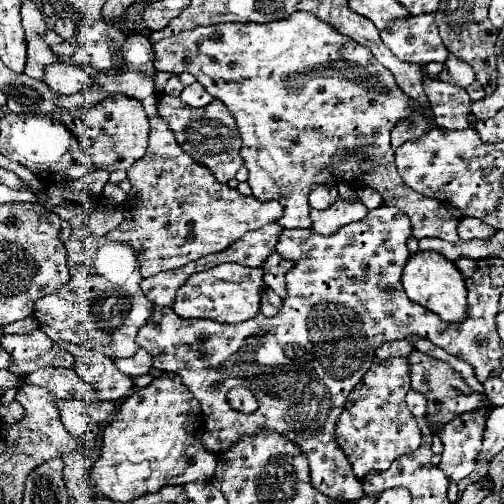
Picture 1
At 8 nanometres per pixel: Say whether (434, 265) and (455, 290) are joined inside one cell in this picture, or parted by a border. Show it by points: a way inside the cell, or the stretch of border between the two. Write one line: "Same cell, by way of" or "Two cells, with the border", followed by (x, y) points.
Same cell, by way of (444, 279)

